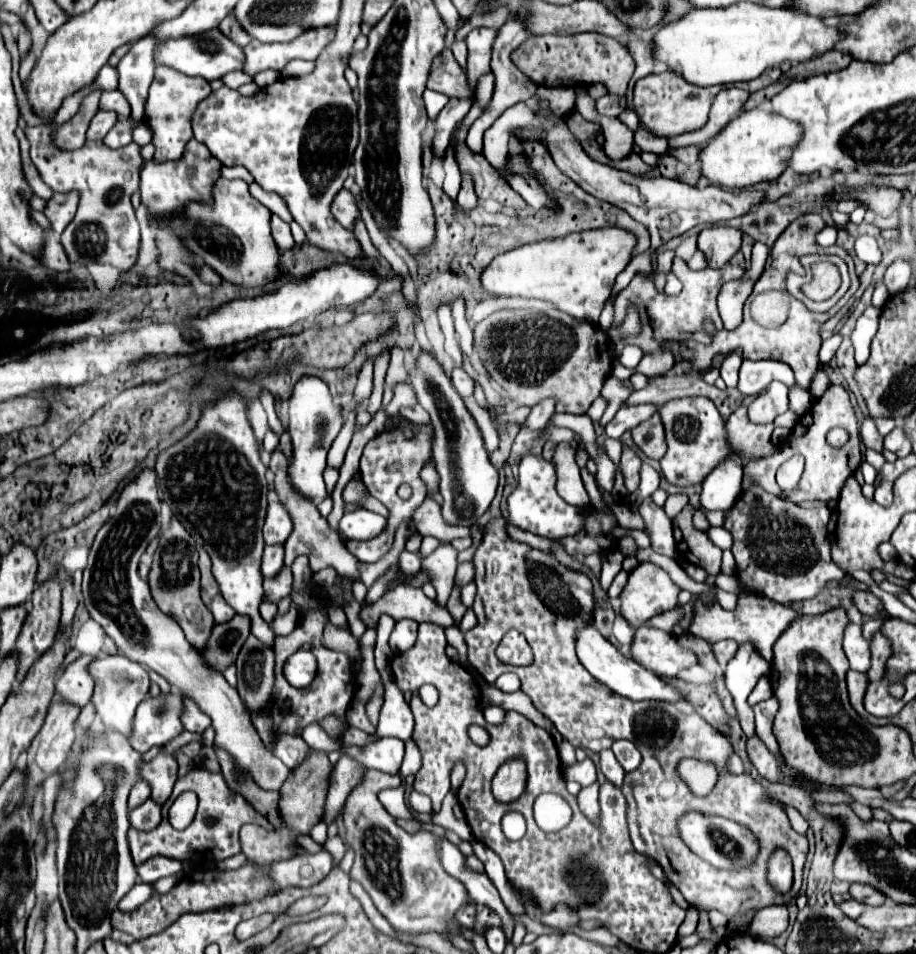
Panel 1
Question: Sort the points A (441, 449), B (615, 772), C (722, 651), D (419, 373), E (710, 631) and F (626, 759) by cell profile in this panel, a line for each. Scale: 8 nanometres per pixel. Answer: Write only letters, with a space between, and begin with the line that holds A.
A D
B
C
E
F

